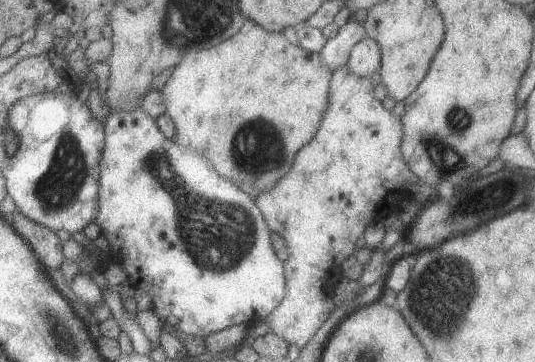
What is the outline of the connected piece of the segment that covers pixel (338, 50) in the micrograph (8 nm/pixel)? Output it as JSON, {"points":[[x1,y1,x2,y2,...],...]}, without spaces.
{"points":[[351,20,341,28,340,34,328,40,328,44,322,51,329,67,336,69,350,63,353,48,365,38,369,37,366,23]]}

